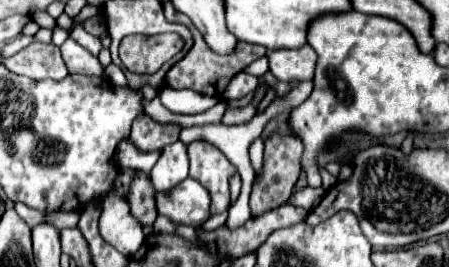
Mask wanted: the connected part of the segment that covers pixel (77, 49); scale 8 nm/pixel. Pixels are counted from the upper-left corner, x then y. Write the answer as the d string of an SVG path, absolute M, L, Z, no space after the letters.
M69 40L61 46L63 60L69 68L69 74L89 74L89 76L103 76L103 66L95 56L91 56L83 46L75 40Z

